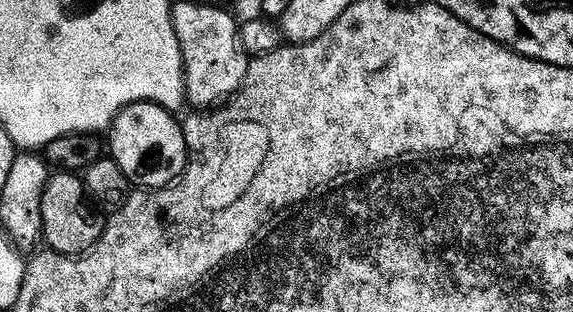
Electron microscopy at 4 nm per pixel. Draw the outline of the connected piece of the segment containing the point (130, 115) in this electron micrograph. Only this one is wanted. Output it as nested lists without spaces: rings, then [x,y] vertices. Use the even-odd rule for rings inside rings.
[[[147,100],[132,102],[121,108],[110,123],[108,155],[130,179],[131,185],[143,188],[161,188],[181,177],[186,168],[186,139],[179,117],[171,109],[162,108]]]

